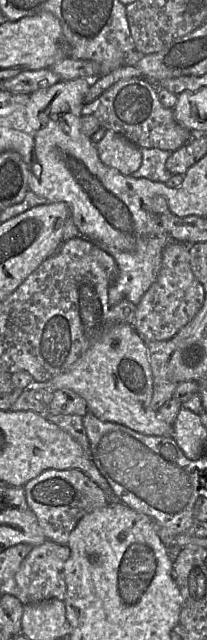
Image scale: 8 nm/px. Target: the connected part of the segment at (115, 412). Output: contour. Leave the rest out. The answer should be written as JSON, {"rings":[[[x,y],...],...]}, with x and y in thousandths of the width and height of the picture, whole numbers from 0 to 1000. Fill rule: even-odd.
{"rings":[[[618,505],[527,509],[324,581],[222,597],[155,597],[121,608],[261,613],[338,608],[411,623],[425,642],[473,655],[599,664],[729,681],[831,681],[836,666],[778,656],[729,636],[739,588],[700,533]]]}

